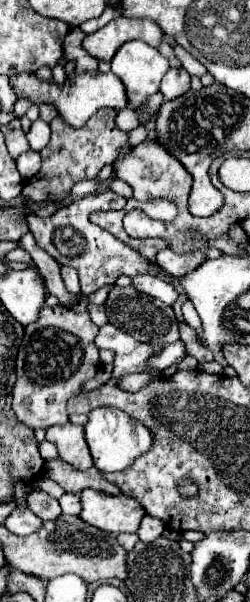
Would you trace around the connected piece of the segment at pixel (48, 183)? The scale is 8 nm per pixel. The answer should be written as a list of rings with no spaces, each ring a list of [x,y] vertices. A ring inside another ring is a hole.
[[[102,108],[80,130],[68,128],[60,120],[60,116],[54,118],[50,124],[52,138],[50,138],[48,146],[40,152],[42,154],[42,168],[32,180],[26,182],[22,194],[26,198],[30,198],[32,202],[46,202],[46,200],[62,202],[64,198],[68,198],[68,192],[76,184],[76,180],[88,180],[88,178],[98,176],[98,172],[106,164],[112,164],[118,158],[118,152],[124,146],[130,146],[128,134],[124,134],[124,132],[120,132],[120,128],[116,128],[114,118],[116,118],[116,110]]]

